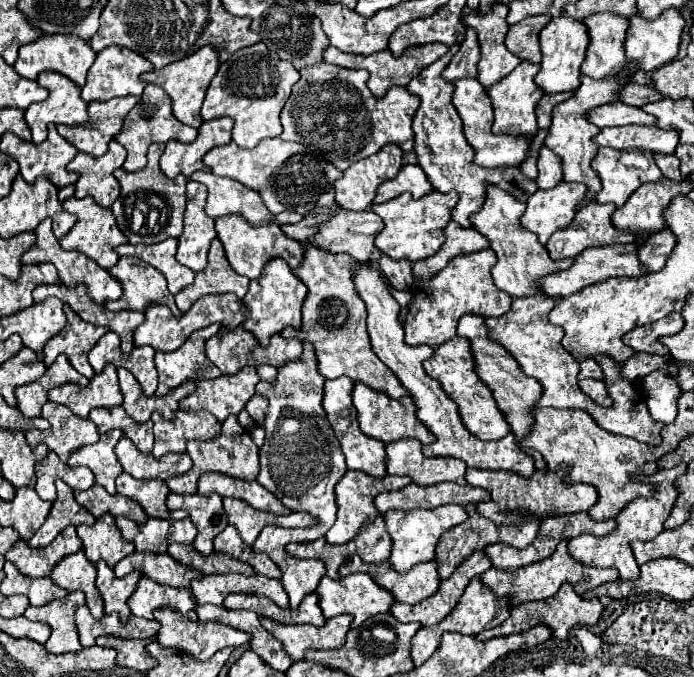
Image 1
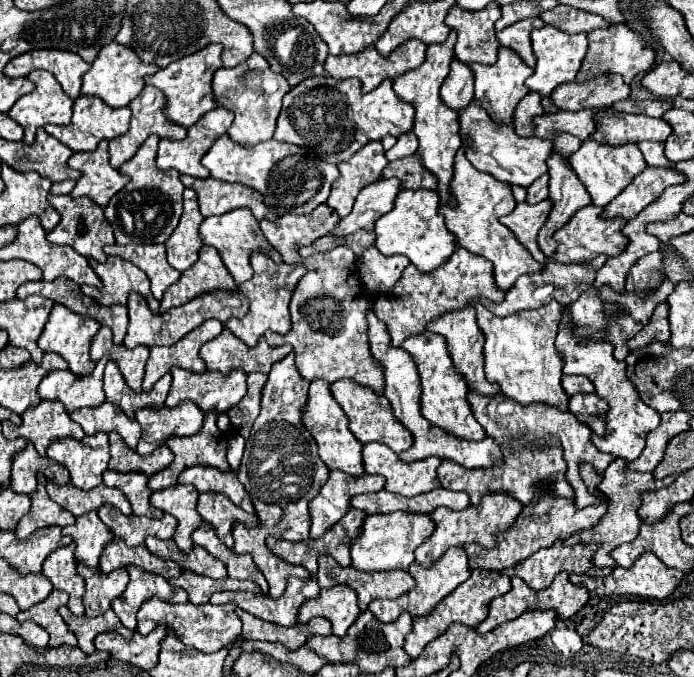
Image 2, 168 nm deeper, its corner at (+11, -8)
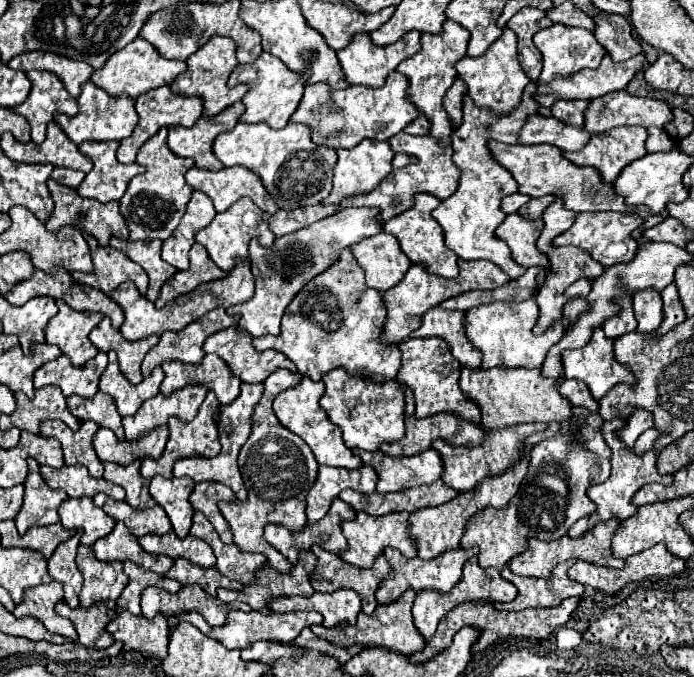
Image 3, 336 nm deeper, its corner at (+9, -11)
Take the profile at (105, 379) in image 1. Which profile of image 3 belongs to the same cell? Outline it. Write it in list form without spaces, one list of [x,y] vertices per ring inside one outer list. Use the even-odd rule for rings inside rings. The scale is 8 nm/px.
[[[100,353],[86,367],[72,367],[70,359],[66,355],[60,355],[60,359],[54,359],[46,363],[42,369],[34,373],[34,387],[46,387],[46,385],[58,385],[64,393],[64,397],[80,395],[84,399],[92,399],[98,393],[98,383],[102,377],[102,371],[106,369],[108,355]]]

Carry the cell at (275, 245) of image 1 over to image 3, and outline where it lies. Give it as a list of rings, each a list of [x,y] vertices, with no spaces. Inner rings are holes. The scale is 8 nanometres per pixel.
[[[240,199],[238,203],[234,203],[234,207],[230,207],[230,211],[218,213],[216,219],[204,229],[200,229],[196,235],[196,241],[208,249],[210,259],[224,271],[232,271],[238,259],[248,259],[250,239],[258,239],[262,247],[270,247],[274,243],[274,235],[268,229],[268,223],[264,221],[262,211],[258,211],[258,207],[250,199]]]

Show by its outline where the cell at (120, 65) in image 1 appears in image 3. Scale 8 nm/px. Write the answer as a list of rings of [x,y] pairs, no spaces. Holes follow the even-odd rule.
[[[134,39],[132,43],[128,43],[122,51],[116,51],[102,69],[94,71],[92,75],[92,83],[96,87],[100,87],[102,91],[106,91],[110,97],[120,97],[120,95],[128,95],[130,99],[140,97],[142,93],[168,85],[176,79],[176,75],[180,75],[186,69],[184,61],[168,61],[164,57],[158,55],[158,51],[144,39]]]

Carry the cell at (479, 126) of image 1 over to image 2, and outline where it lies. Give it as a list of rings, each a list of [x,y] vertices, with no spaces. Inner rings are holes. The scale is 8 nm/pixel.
[[[470,102],[470,106],[460,112],[460,134],[462,140],[468,140],[466,156],[472,166],[496,176],[502,182],[518,184],[524,188],[528,188],[536,178],[548,172],[546,162],[554,154],[554,144],[550,140],[540,140],[536,136],[516,136],[512,126],[496,124],[488,116],[488,112],[484,112],[484,108],[480,108],[476,102]]]

